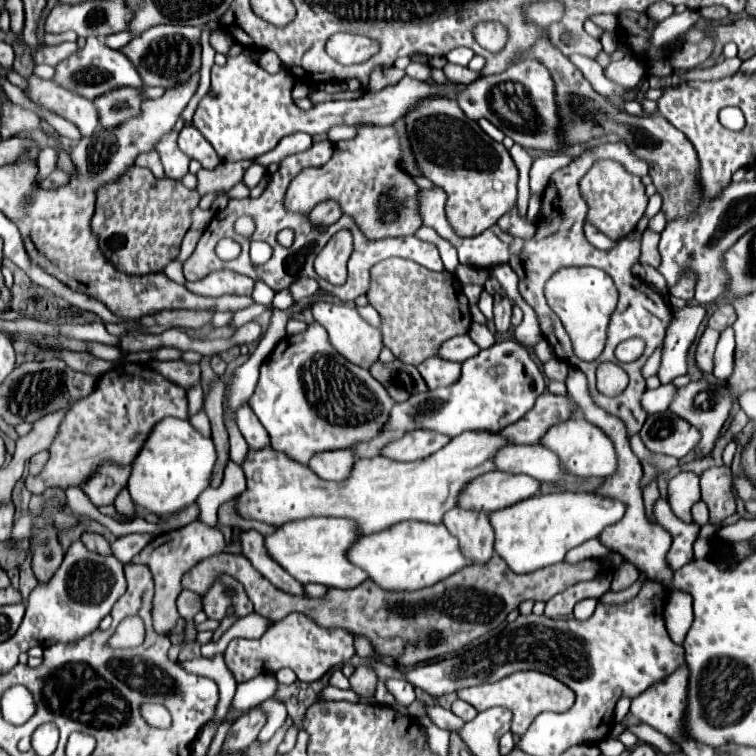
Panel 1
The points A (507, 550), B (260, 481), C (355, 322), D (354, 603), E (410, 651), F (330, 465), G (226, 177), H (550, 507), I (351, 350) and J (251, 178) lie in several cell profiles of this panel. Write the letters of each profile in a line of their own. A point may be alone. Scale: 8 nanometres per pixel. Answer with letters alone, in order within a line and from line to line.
A H
B
C I
D E
F
G
J

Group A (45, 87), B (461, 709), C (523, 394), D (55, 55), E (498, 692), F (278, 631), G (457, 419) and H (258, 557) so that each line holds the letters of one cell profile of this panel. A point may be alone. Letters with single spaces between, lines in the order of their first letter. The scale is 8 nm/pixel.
A
B
C G
D
E
F
H

